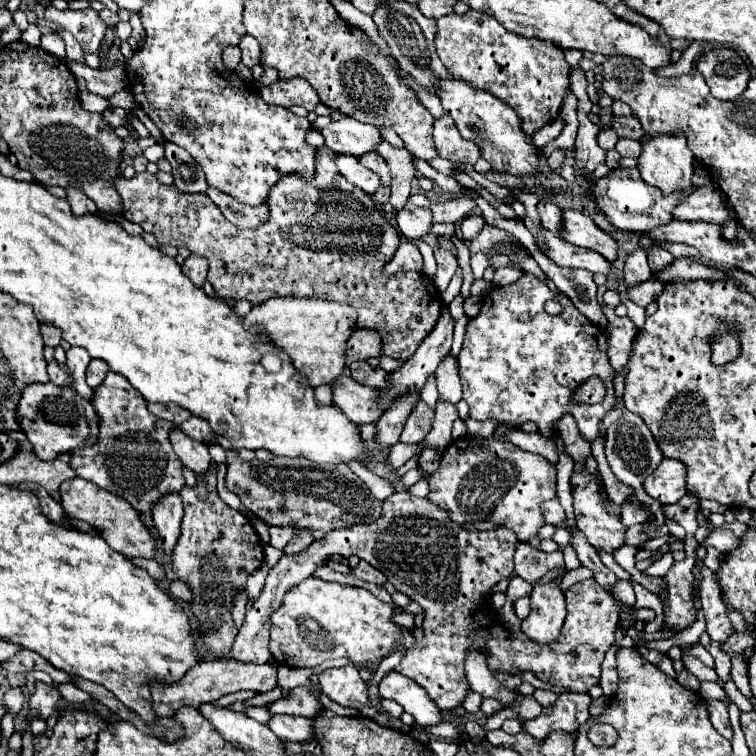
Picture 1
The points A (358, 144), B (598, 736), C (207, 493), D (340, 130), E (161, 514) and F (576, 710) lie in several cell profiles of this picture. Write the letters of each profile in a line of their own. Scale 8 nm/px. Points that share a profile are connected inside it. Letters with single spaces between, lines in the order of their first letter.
A D
B
C
E
F

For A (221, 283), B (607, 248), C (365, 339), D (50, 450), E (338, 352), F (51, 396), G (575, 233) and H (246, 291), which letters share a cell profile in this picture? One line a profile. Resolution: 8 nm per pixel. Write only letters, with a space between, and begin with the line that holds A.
A H
B G
C
D F
E

